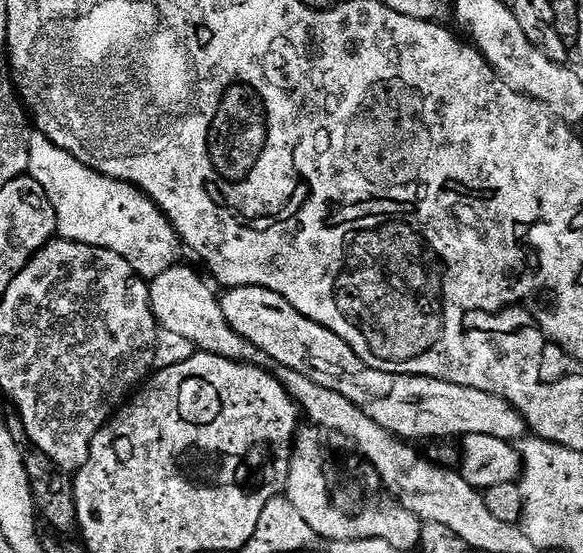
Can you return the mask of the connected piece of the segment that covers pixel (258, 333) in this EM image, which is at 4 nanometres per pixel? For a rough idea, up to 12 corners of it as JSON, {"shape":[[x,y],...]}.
{"shape":[[259,286],[220,297],[235,334],[406,442],[526,439],[481,390],[368,368]]}

